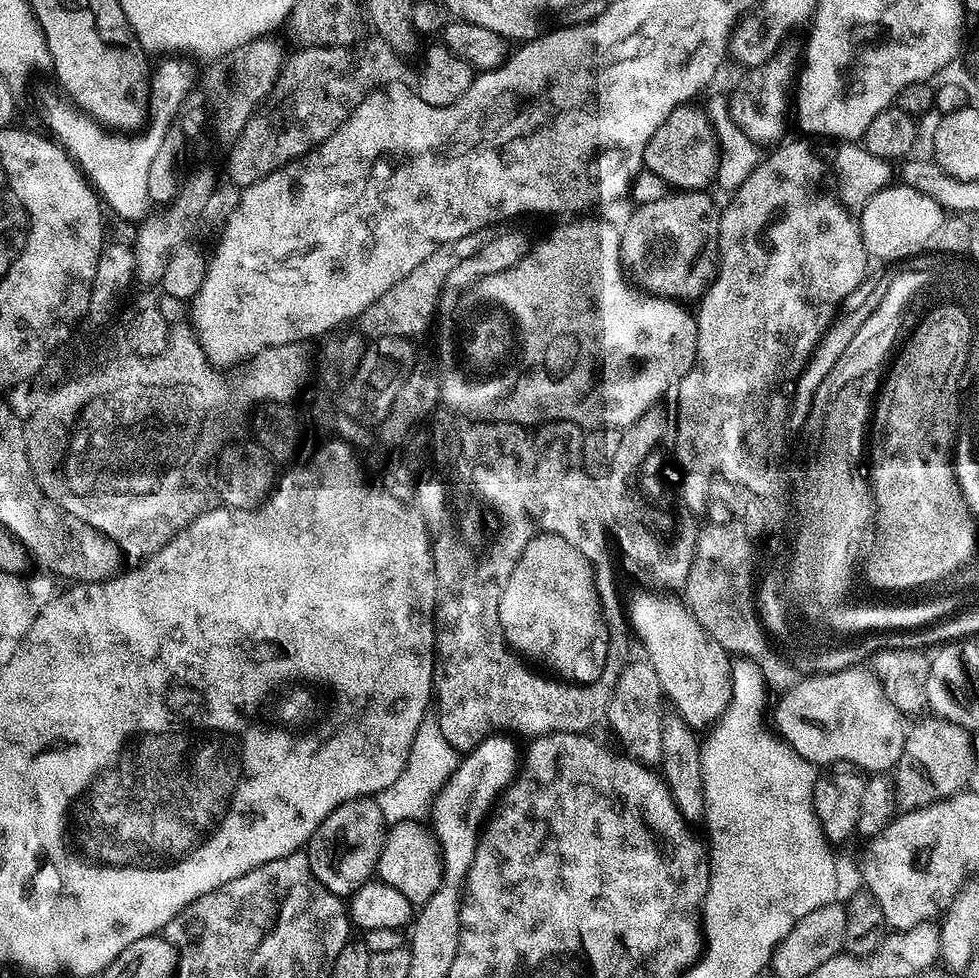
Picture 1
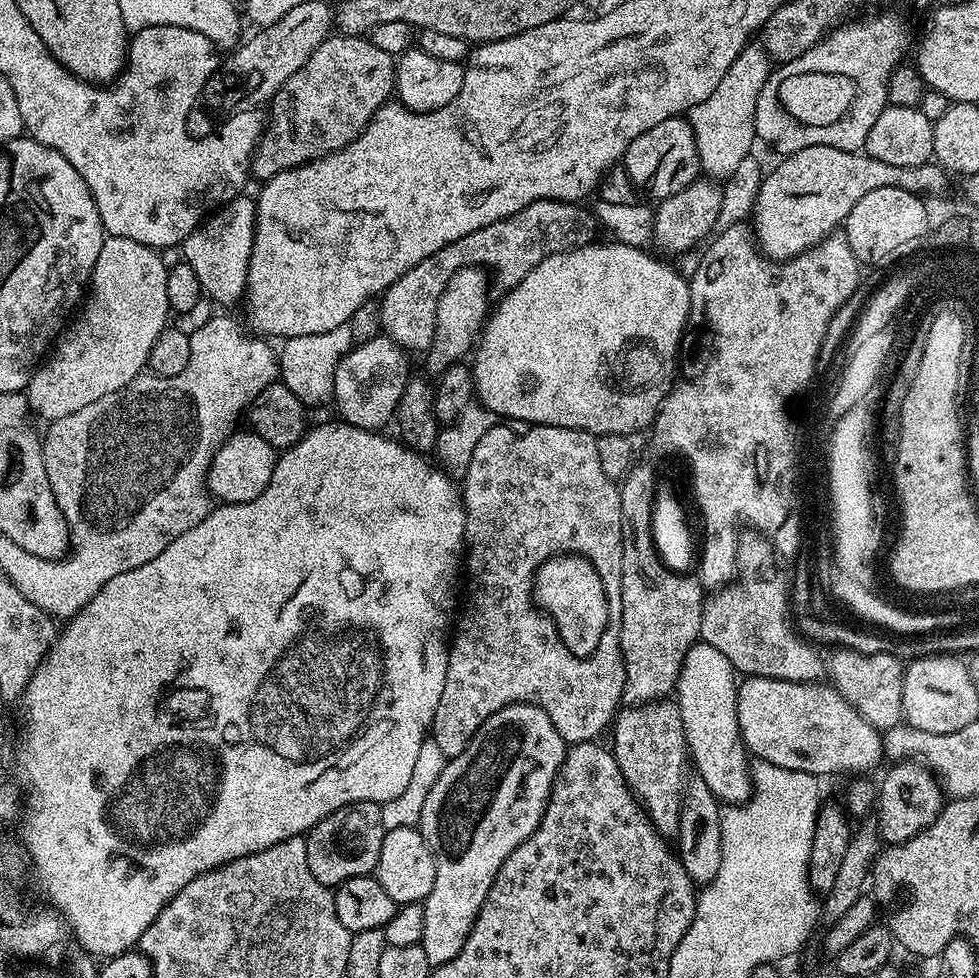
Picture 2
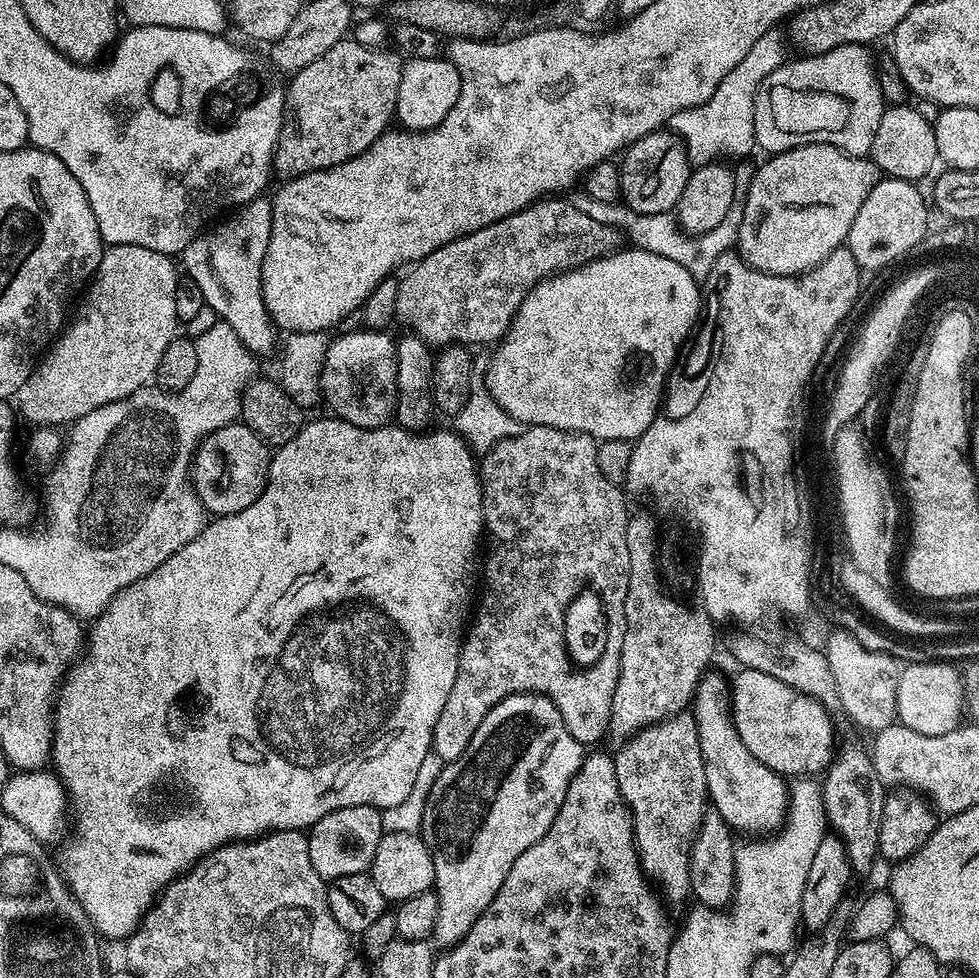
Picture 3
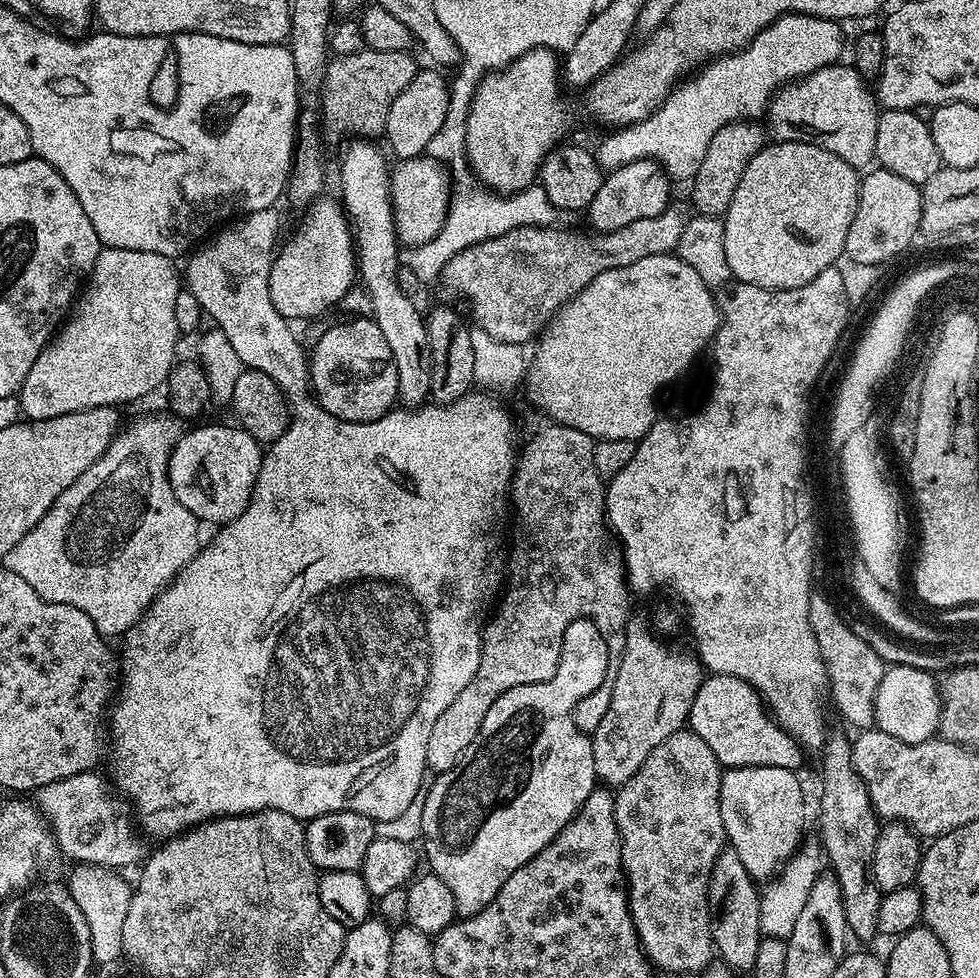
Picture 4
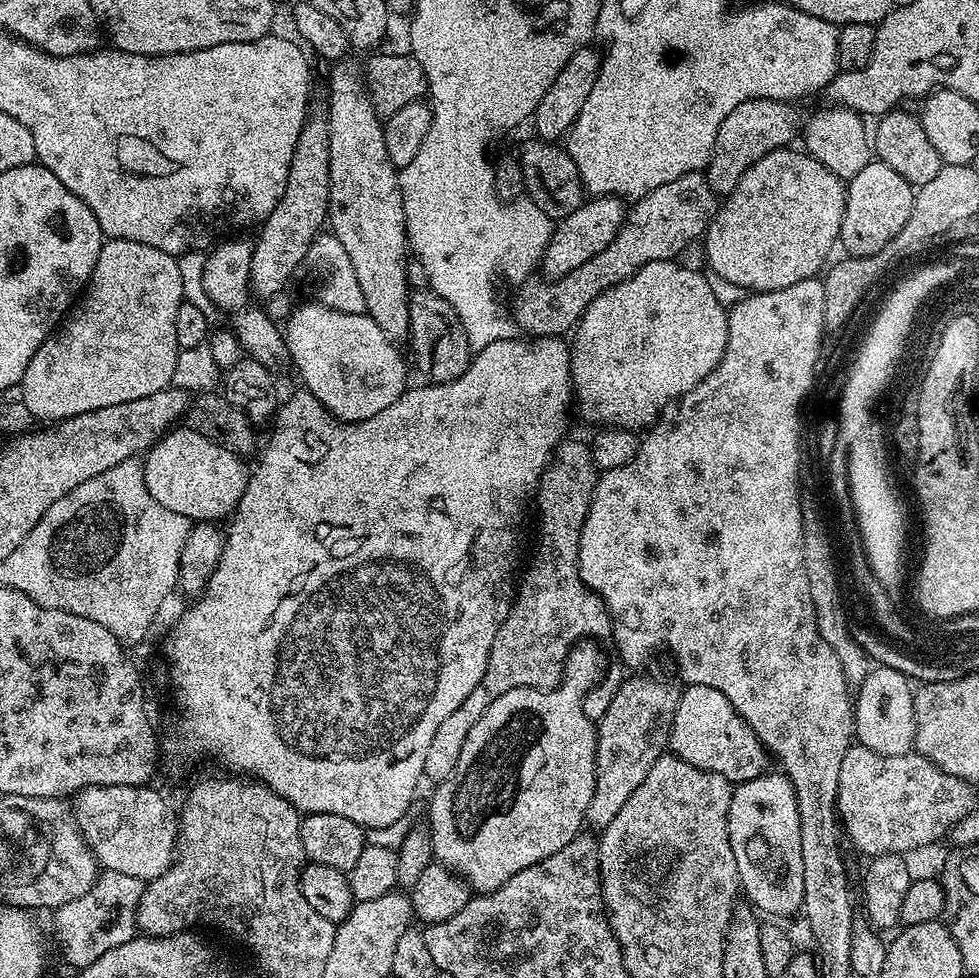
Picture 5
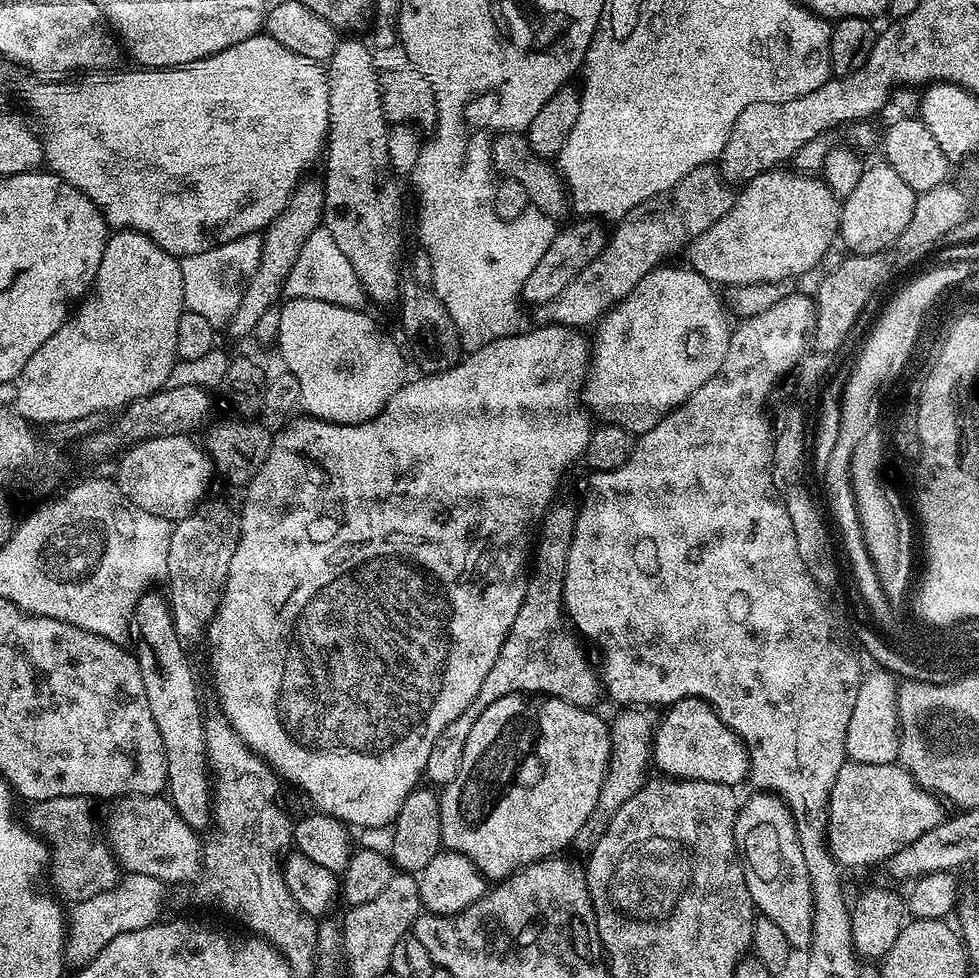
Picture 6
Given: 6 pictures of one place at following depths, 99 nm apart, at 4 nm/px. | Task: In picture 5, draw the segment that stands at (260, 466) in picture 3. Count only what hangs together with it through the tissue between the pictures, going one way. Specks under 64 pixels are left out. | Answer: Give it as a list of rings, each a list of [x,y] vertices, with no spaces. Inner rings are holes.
[[[177,426],[171,432],[167,432],[157,444],[153,444],[143,457],[144,481],[146,490],[166,510],[174,510],[174,514],[182,514],[193,522],[220,522],[231,517],[240,505],[242,494],[248,485],[250,468],[241,457],[229,448],[223,448],[218,442],[198,434],[193,428]]]

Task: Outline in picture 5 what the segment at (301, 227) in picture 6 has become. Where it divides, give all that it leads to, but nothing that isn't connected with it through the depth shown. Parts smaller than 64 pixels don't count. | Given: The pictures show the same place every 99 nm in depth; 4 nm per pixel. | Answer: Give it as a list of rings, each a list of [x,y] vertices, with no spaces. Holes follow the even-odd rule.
[[[313,111],[299,134],[295,144],[294,158],[291,159],[290,172],[287,175],[286,190],[283,196],[259,227],[257,240],[254,240],[251,258],[251,291],[253,295],[260,296],[262,300],[272,298],[285,291],[285,284],[291,278],[296,268],[304,263],[304,258],[316,236],[323,229],[327,221],[330,194],[330,142],[327,115],[323,112]]]

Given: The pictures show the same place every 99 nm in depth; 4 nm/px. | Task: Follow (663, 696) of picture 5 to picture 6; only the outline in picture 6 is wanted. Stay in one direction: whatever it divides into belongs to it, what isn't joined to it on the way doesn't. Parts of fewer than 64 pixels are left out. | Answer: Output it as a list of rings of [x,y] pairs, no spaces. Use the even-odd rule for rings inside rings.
[[[620,710],[616,716],[616,721],[611,721],[608,737],[610,738],[610,758],[608,759],[608,769],[602,782],[602,790],[598,794],[598,802],[586,818],[582,830],[574,834],[571,844],[584,844],[590,852],[592,847],[602,838],[606,826],[612,821],[612,816],[618,810],[622,810],[622,805],[630,802],[634,794],[646,783],[644,767],[649,767],[650,751],[652,748],[652,737],[654,735],[654,720],[647,716],[644,710]]]

